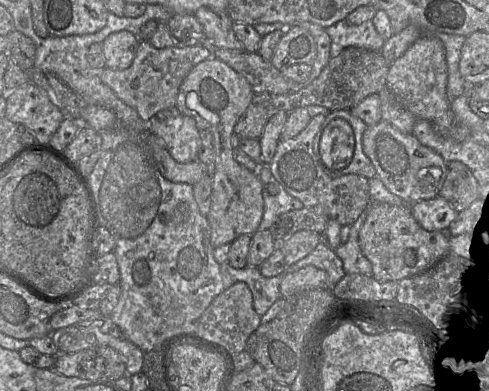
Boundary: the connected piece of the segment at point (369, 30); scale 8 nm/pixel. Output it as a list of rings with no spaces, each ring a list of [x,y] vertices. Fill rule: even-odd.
[[[345,19],[325,29],[331,38],[330,57],[338,56],[348,47],[360,47],[380,52],[385,40],[377,33],[372,20],[351,25]]]

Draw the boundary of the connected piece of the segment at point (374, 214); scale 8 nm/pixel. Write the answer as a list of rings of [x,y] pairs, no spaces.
[[[372,202],[359,233],[359,245],[373,268],[373,277],[380,283],[399,282],[421,274],[452,253],[452,240],[439,231],[426,231],[412,215],[410,205],[395,206]]]

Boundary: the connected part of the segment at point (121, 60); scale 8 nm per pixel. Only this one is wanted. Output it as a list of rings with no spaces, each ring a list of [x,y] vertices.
[[[129,31],[109,34],[102,42],[105,67],[113,70],[128,68],[135,57],[139,38]]]

